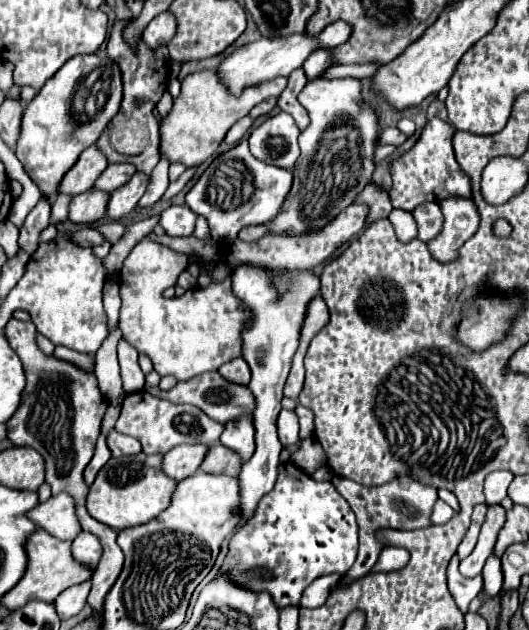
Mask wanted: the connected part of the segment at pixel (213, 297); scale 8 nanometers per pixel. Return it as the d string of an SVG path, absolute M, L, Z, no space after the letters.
M145 237L131 249L119 273L119 295L123 301L119 329L123 333L123 339L139 353L149 355L159 375L173 375L179 381L207 371L217 371L223 363L231 361L233 357L239 357L241 327L251 319L249 309L243 307L241 301L237 301L237 297L231 293L229 279L225 279L219 285L211 283L207 289L199 289L199 287L189 289L183 297L177 297L177 299L165 299L163 291L176 284L178 276L186 266L188 266L188 257L185 254L175 252Z

